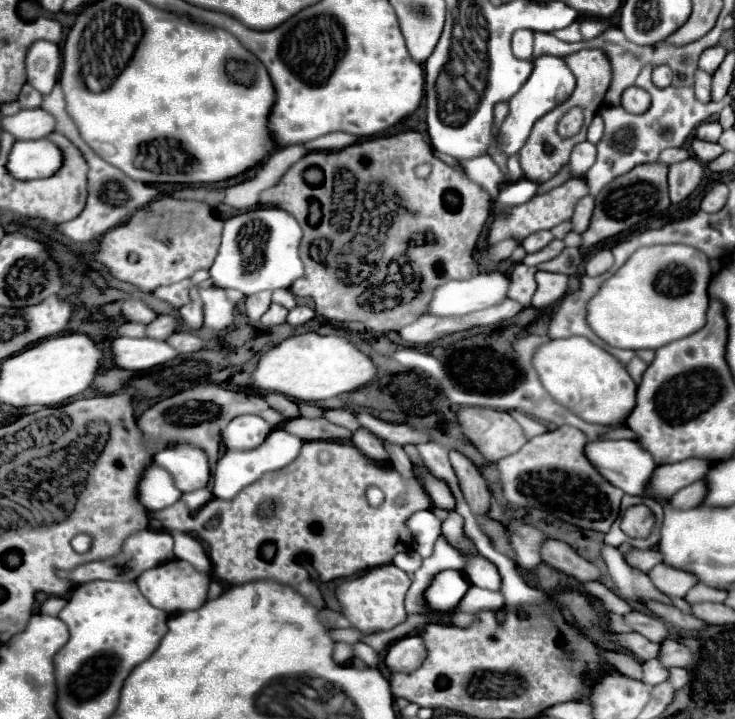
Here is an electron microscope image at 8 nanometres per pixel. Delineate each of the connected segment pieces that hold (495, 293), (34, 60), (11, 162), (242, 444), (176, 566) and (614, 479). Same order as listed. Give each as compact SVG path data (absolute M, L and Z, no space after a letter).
M500 272L476 274L468 280L450 280L434 288L428 314L450 318L484 310L506 298L508 284L508 278Z
M36 40L26 54L26 76L40 94L50 94L60 72L60 46L48 40Z
M44 138L16 140L6 162L6 170L12 178L34 180L48 178L62 166L62 152Z
M238 416L234 418L220 436L226 450L254 450L270 434L272 426L258 416Z
M170 560L156 568L146 570L136 582L152 606L158 606L164 612L184 612L184 610L194 610L204 604L210 580L206 574L198 574L188 562Z
M594 440L584 446L584 454L586 458L590 458L590 464L596 468L596 472L602 474L602 478L606 478L612 486L624 490L626 494L642 496L646 490L646 482L656 468L650 454L642 450L634 440Z

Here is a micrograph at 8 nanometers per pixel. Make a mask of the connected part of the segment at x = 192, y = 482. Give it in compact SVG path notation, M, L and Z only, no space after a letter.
M170 446L154 456L154 460L170 470L174 474L176 486L186 488L186 492L198 490L208 484L210 480L210 468L208 468L208 456L198 446Z

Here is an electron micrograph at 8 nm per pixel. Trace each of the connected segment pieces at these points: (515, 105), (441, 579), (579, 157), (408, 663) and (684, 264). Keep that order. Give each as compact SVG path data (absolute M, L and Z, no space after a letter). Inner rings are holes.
M538 56L534 60L534 70L532 70L526 86L522 86L522 90L510 100L510 114L502 122L500 134L498 134L500 152L504 152L506 156L514 156L524 146L532 124L540 116L544 116L550 108L564 102L568 98L568 94L574 90L574 82L576 80L574 80L572 72L568 70L568 66L558 56Z
M458 570L438 572L432 578L430 586L424 590L424 604L430 608L430 614L446 616L460 604L468 588L470 584L462 572Z
M582 142L572 150L570 162L568 162L568 170L570 170L570 178L584 178L588 168L594 164L596 160L596 148L590 142Z
M406 636L402 640L398 640L396 644L390 646L390 650L386 654L386 666L388 666L388 670L412 672L424 660L424 654L426 654L424 644L422 644L420 636Z
M666 244L666 246L648 246L648 248L640 248L640 250L636 250L630 258L628 258L628 262L622 266L622 268L618 268L602 286L600 286L600 290L588 300L588 304L586 304L586 322L588 322L588 326L608 344L608 346L614 346L614 348L626 348L626 350L640 350L640 348L648 348L648 350L656 350L656 348L660 348L660 346L666 346L668 342L674 342L674 340L680 340L680 338L686 338L686 336L690 336L690 334L694 334L696 330L700 330L704 324L706 324L706 310L708 310L708 294L706 294L706 286L708 286L708 280L710 280L710 276L712 276L712 270L710 270L710 264L708 264L708 256L706 254L702 254L700 250L696 250L696 248L692 248L692 246L686 246L686 244ZM668 270L668 280L666 280L666 292L658 292L656 290L656 282L658 282L658 276L660 276L660 272L666 272Z

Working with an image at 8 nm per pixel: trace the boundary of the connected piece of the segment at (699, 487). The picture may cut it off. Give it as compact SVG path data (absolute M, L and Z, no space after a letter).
M698 480L698 482L682 488L678 494L674 494L670 498L670 506L674 506L676 510L694 508L694 506L698 506L702 502L704 494L706 494L706 484L702 480Z

